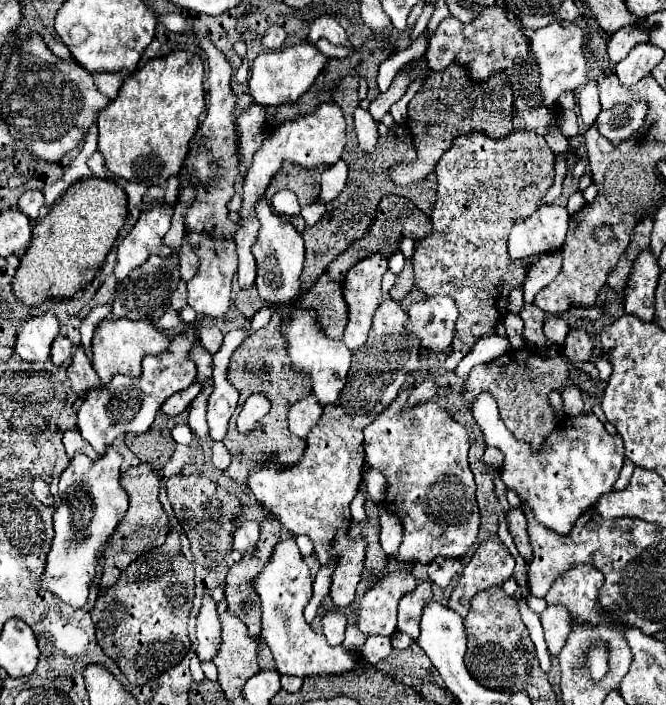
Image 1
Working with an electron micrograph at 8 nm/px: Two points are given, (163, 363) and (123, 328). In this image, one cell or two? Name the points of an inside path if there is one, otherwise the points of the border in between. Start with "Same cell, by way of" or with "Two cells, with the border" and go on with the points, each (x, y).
Two cells, with the border (102, 386), (109, 386), (113, 377), (118, 374), (134, 378), (142, 376), (142, 360), (149, 355), (166, 353), (169, 350), (171, 338)

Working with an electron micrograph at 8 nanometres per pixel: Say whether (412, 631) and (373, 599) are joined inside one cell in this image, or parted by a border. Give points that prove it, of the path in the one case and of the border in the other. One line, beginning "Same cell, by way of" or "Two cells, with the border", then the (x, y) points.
Two cells, with the border (397, 633), (398, 602), (400, 602), (401, 597), (403, 597), (403, 595), (406, 595), (408, 592), (414, 591), (418, 583)

